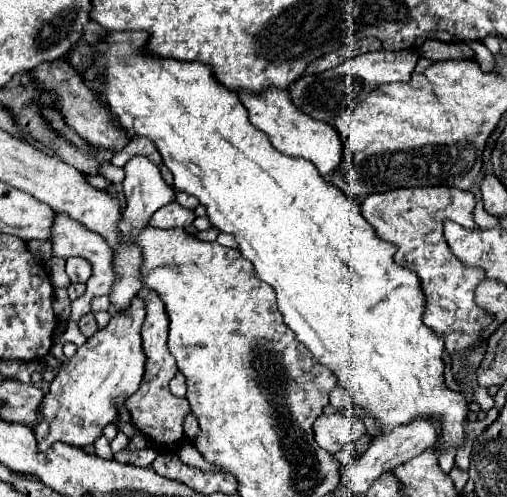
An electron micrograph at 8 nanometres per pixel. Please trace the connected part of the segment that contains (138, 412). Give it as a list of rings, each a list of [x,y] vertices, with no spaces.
[[[153,289],[143,293],[143,301],[145,301],[147,317],[145,317],[145,323],[141,329],[141,337],[143,337],[143,349],[147,355],[147,363],[145,363],[145,373],[143,373],[143,381],[141,381],[139,389],[125,403],[131,411],[131,417],[135,415],[135,427],[143,435],[147,435],[151,439],[151,443],[155,443],[161,451],[175,451],[179,439],[183,439],[183,417],[189,413],[189,403],[185,399],[171,395],[171,391],[169,391],[169,381],[175,377],[177,365],[173,355],[167,349],[169,319],[167,319],[165,305]]]

